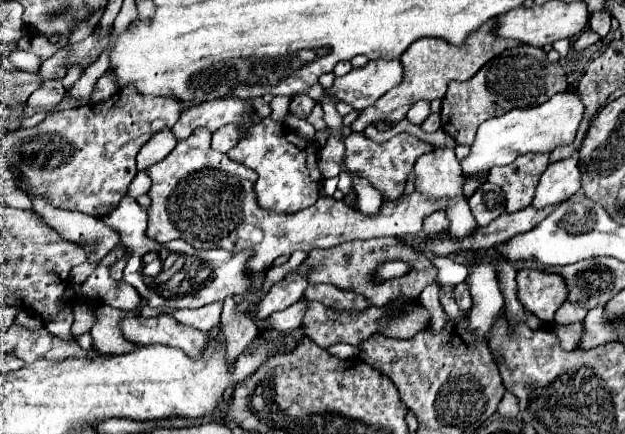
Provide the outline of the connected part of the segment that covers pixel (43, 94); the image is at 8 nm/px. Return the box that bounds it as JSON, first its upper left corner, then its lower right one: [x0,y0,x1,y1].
[27,79,65,107]

